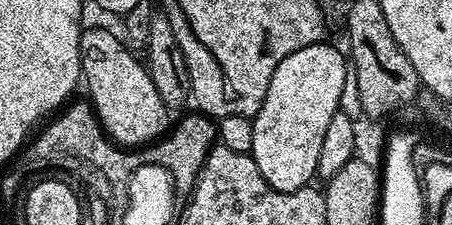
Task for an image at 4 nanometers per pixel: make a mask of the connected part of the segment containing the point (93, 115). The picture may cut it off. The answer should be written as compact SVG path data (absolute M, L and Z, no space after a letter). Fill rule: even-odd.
M89 102L73 103L63 106L47 122L51 123L42 132L39 130L33 136L34 151L38 151L38 155L50 155L50 147L58 147L58 151L74 151L74 143L78 143L78 139L90 139L90 147L86 147L86 151L78 151L78 155L86 155L86 159L93 160L98 167L106 167L106 171L110 169L114 172L126 172L134 167L136 161L146 161L146 166L158 167L164 177L176 179L178 187L186 187L193 192L194 180L198 178L207 153L216 143L216 123L211 116L201 113L186 115L179 123L177 120L169 128L168 133L157 141L143 146L141 149L123 149L121 146L115 145L110 136L102 130L102 122L99 121L97 113ZM94 143L98 143L98 147L94 147ZM94 151L98 151L98 155L94 155Z

